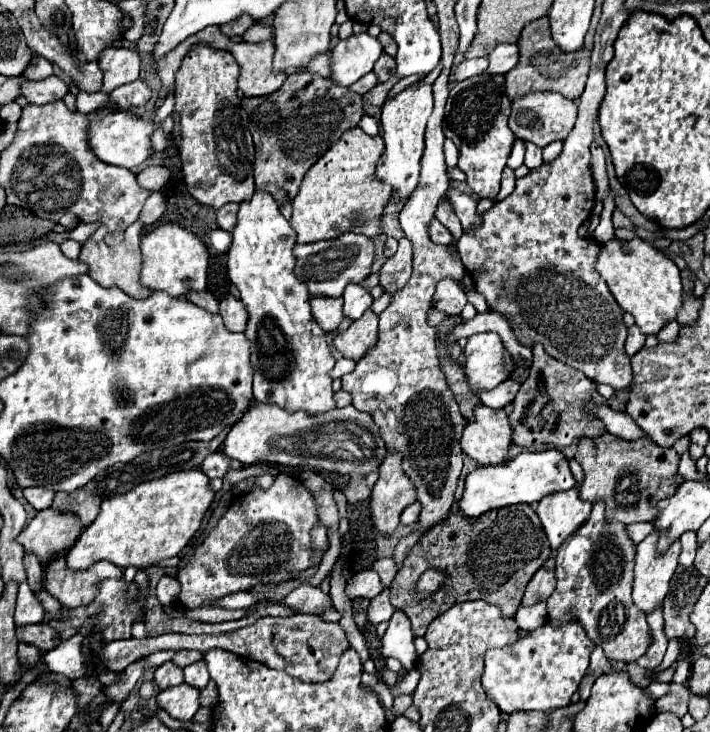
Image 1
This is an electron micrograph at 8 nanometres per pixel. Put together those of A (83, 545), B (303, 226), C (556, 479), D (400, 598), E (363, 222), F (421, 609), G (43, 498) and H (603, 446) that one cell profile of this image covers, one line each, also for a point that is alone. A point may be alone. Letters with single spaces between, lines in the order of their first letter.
A
B E
C
D F
G
H

